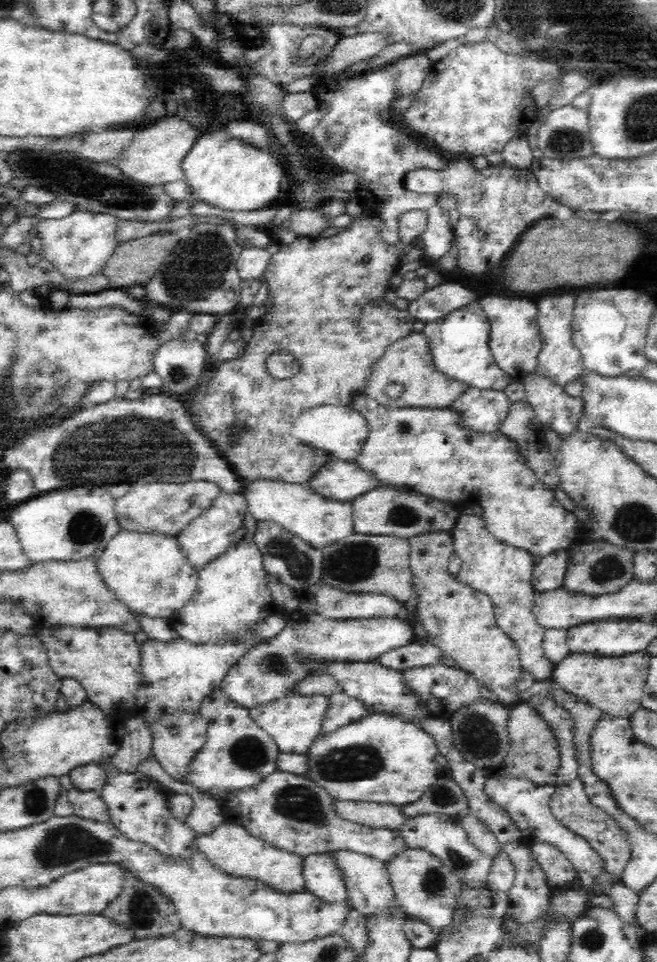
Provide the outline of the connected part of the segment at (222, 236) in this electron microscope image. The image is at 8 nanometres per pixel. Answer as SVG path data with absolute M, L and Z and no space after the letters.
M198 224L190 229L187 237L179 239L179 245L164 259L152 278L143 283L146 289L144 301L166 305L184 305L196 312L224 316L234 312L241 304L243 280L235 267L241 247L236 243L232 226Z

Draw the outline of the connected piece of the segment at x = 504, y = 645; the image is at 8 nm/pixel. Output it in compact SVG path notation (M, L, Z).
M432 532L408 540L411 548L408 588L414 604L412 613L420 620L412 625L418 626L418 634L422 636L413 640L446 649L447 656L456 660L456 666L478 675L494 691L502 706L512 708L523 703L518 678L524 669L517 644L496 628L491 598L448 570L449 557L455 550L452 534Z

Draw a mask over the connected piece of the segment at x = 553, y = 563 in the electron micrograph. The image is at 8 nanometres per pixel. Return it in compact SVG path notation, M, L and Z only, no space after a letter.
M563 551L550 554L546 559L533 564L530 582L535 598L540 593L550 592L559 587L566 570L566 563L565 551Z

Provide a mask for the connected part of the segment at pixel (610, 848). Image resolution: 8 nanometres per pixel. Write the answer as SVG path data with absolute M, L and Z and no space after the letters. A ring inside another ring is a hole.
M580 776L574 777L564 784L555 783L555 792L549 800L549 807L559 821L574 834L580 835L588 848L593 850L600 859L600 864L592 875L589 886L595 894L608 895L614 886L623 884L624 870L634 859L634 845L632 845L630 833L628 833L628 827L616 815L594 804Z

